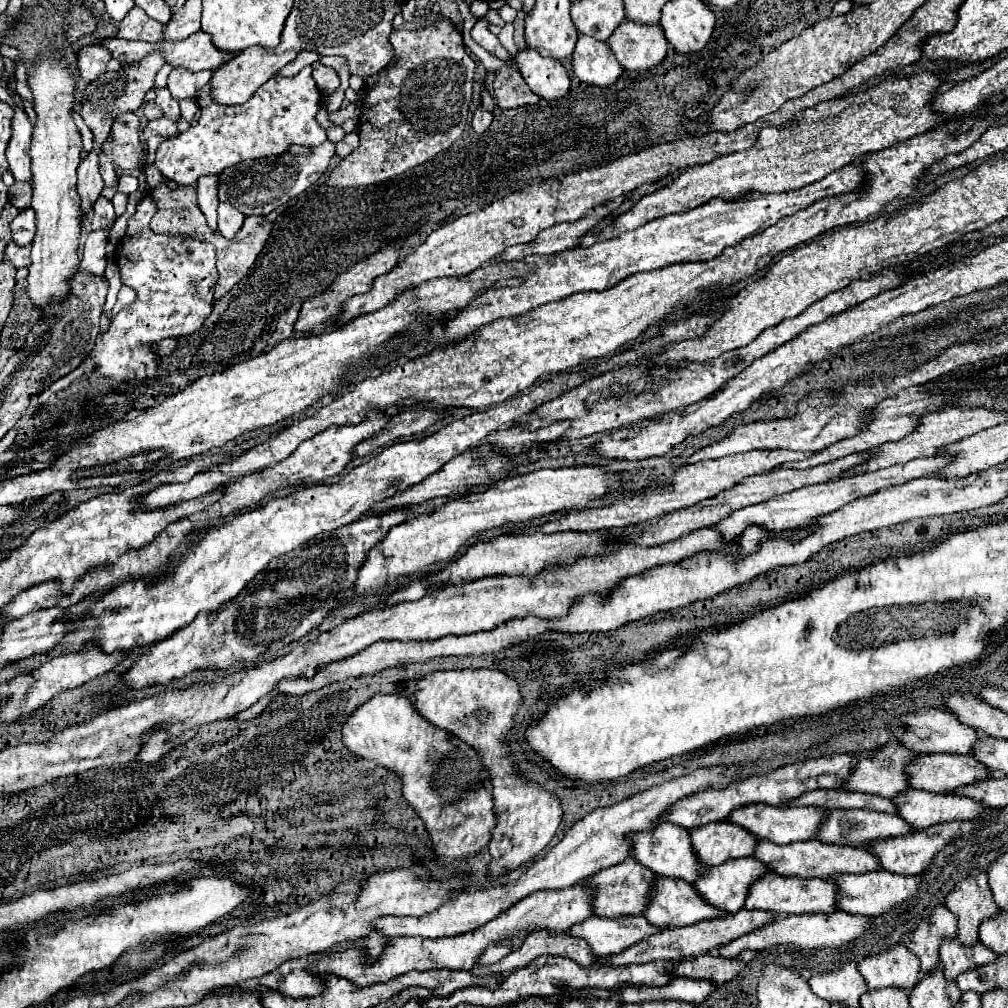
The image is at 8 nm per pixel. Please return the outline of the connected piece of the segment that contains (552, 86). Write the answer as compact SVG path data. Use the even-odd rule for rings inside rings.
M528 47L518 53L516 63L526 85L538 97L554 101L554 99L564 99L570 93L568 71L560 61L540 57L534 49Z

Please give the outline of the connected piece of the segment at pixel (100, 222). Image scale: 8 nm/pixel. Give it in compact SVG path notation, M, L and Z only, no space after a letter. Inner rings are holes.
M98 197L98 201L96 201L96 203L94 203L94 207L92 207L92 213L94 213L92 223L90 223L92 231L104 229L104 231L108 231L108 233L110 233L110 231L112 231L114 221L116 221L116 213L114 213L112 203L110 203L110 201L106 201L104 197Z

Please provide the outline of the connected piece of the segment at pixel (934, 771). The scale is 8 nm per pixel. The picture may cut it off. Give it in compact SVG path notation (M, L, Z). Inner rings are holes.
M922 755L922 761L914 765L914 787L932 793L954 793L958 787L966 787L976 781L988 779L988 773L988 767L972 755Z

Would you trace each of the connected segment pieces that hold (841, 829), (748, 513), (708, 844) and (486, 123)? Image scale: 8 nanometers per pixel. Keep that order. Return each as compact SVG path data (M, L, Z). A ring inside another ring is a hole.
M832 809L830 821L826 821L826 829L822 829L822 837L818 839L824 843L860 847L878 839L902 837L912 831L912 825L898 815L870 809Z
M936 455L936 457L928 457L928 459L914 459L914 461L908 461L904 465L892 465L892 467L886 467L886 469L872 471L872 473L860 473L860 475L852 475L852 477L840 477L840 479L828 481L828 483L802 487L802 489L798 489L790 495L786 493L782 497L772 497L772 501L764 501L762 505L740 509L734 515L726 517L726 521L720 521L716 527L718 527L718 531L722 531L722 535L726 539L734 539L748 525L762 525L762 527L774 529L774 531L784 531L784 529L790 529L790 527L804 527L804 525L810 525L812 521L816 521L818 517L826 515L826 513L834 513L834 511L842 509L844 505L848 505L848 503L852 503L860 497L878 493L878 491L894 487L894 485L904 485L904 483L908 483L912 479L918 479L918 477L934 475L940 469L944 469L950 461L952 461L950 455Z
M732 821L710 823L706 827L692 829L690 835L694 851L702 857L702 861L706 861L706 867L720 865L728 859L754 855L758 843L750 831Z
M482 105L476 109L474 117L472 117L472 129L476 135L482 135L488 127L492 125L492 113L488 113Z

